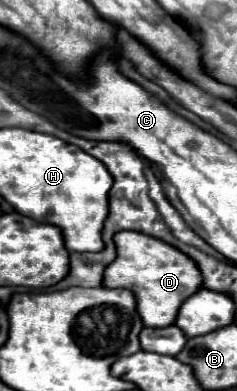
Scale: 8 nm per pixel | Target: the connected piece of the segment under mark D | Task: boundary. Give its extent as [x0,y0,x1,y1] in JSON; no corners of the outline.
[102,231,202,327]

